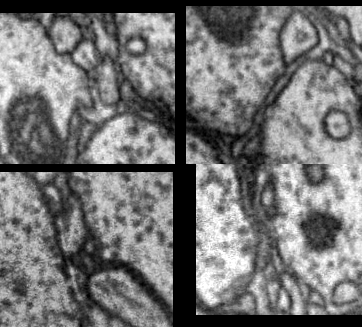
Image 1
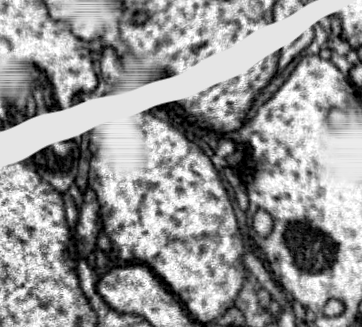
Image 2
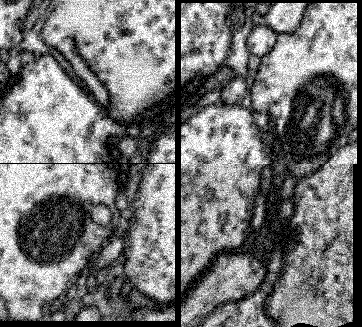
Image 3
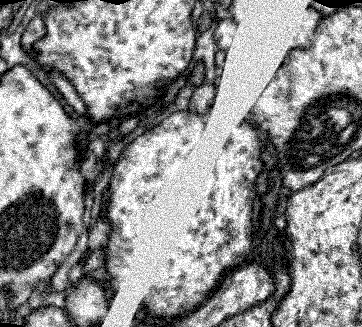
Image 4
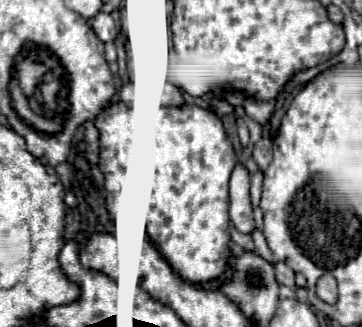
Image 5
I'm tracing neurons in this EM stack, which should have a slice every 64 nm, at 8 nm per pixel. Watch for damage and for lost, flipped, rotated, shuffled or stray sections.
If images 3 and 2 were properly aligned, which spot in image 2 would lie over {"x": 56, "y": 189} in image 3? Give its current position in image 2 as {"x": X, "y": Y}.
{"x": 305, "y": 206}

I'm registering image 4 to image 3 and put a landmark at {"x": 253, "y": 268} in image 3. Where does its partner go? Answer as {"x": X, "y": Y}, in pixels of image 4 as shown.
{"x": 258, "y": 282}

